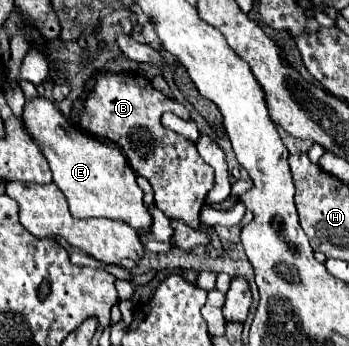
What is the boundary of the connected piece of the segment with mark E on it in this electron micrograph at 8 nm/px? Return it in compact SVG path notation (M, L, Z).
M40 96L24 106L24 122L32 140L46 156L54 184L64 192L74 218L122 220L138 234L150 230L150 212L142 202L142 190L136 184L136 174L118 148L84 136L50 100Z

